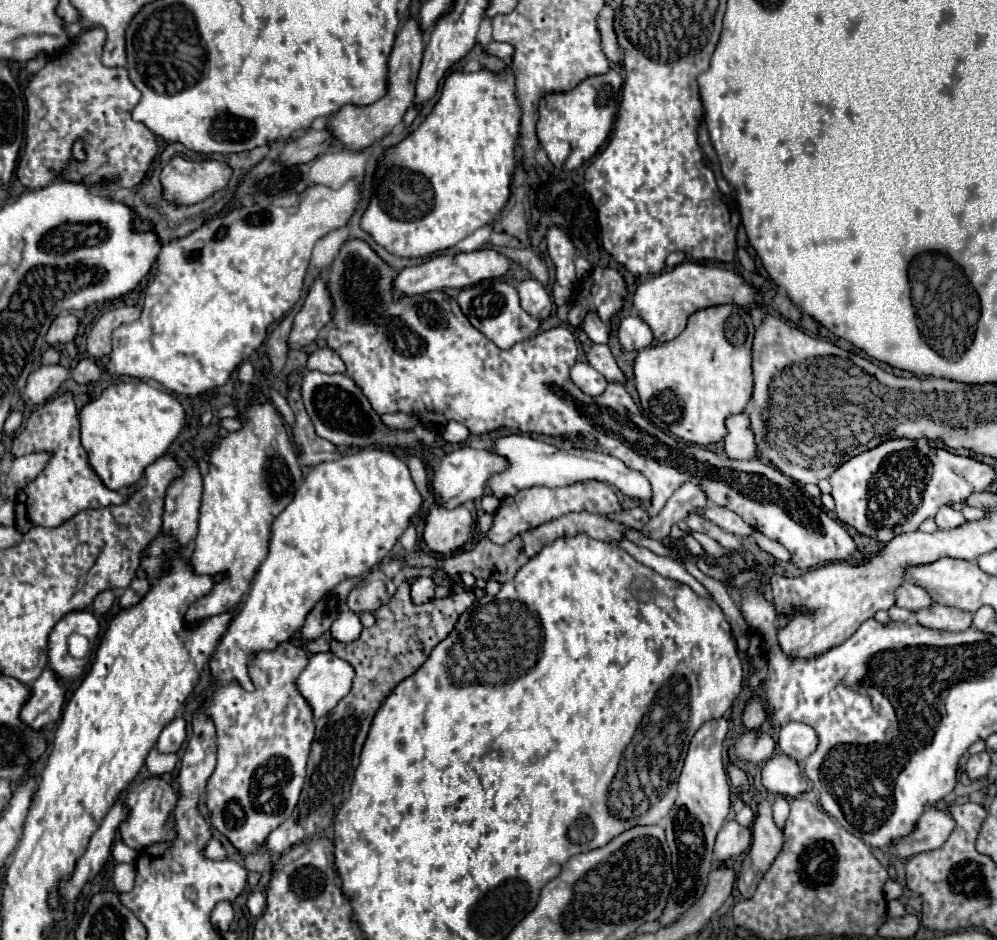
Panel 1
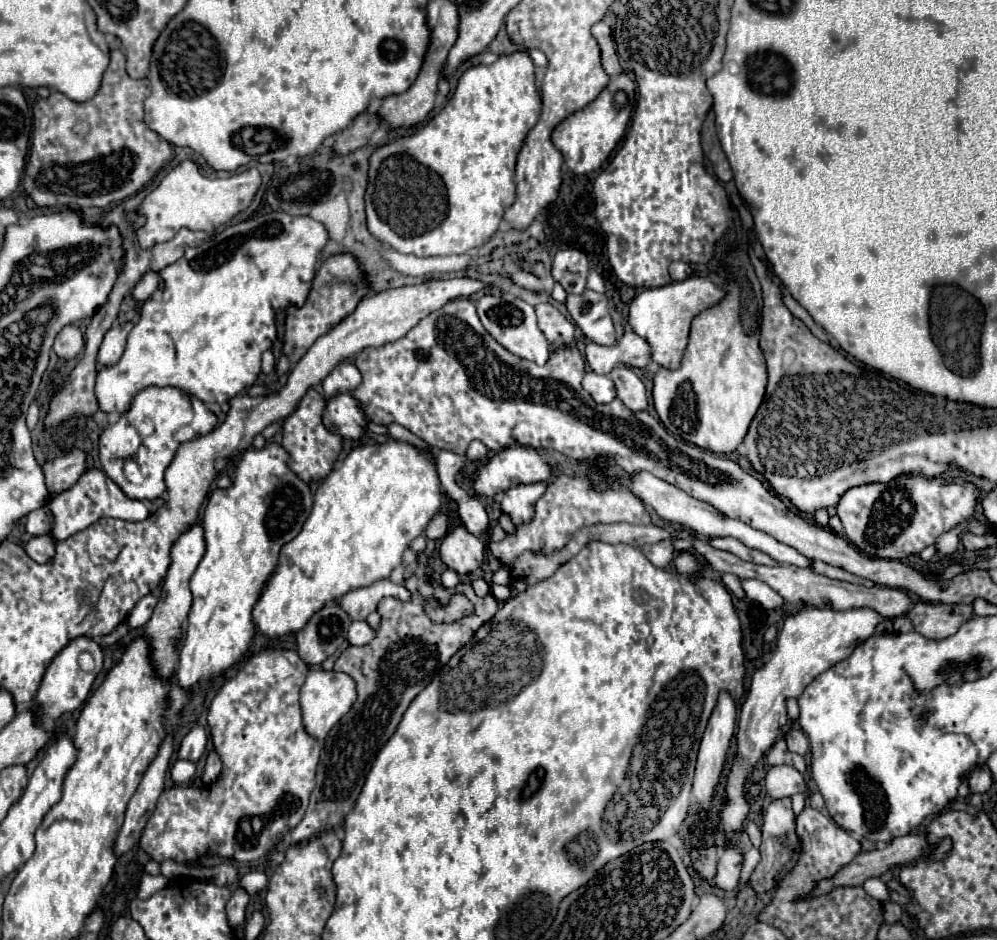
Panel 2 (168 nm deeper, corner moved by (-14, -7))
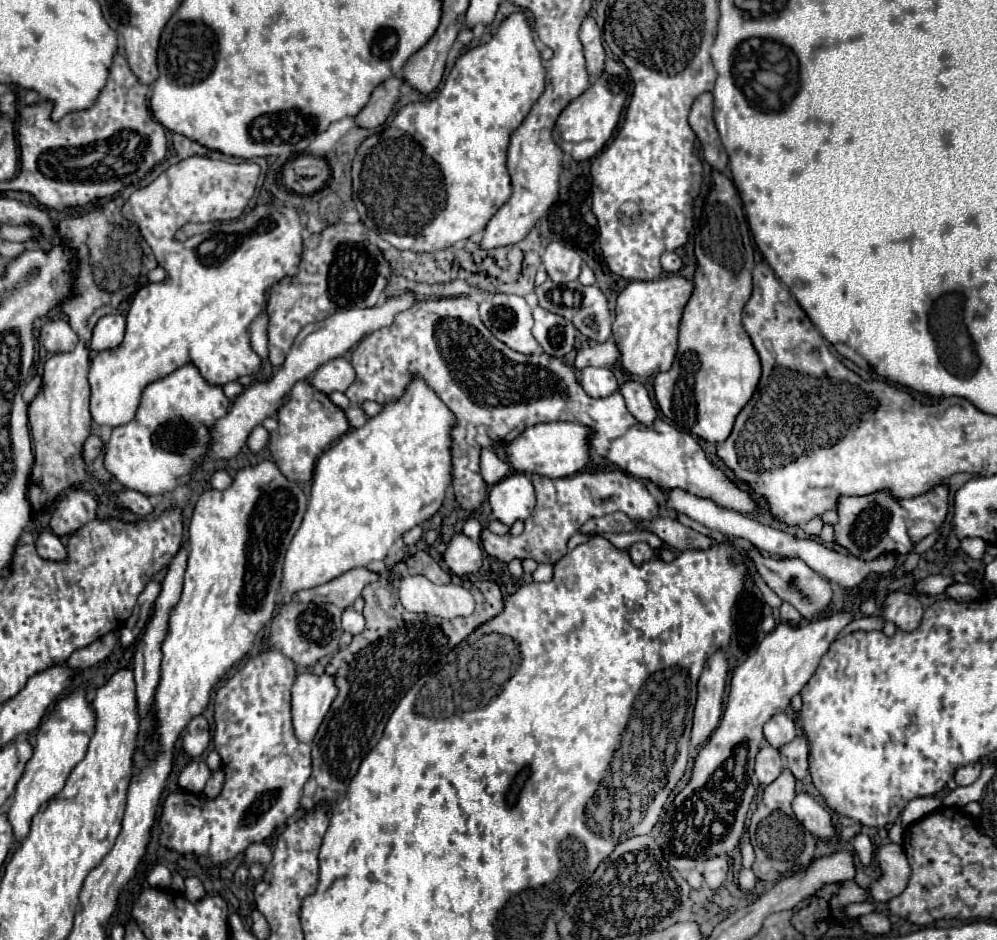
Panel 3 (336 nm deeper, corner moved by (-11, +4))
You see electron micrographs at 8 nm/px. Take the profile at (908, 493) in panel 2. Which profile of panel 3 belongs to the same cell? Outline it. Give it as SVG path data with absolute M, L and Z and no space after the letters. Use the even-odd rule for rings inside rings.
M876 492L862 498L844 496L844 500L838 504L838 516L840 520L834 526L834 542L860 560L874 560L882 554L904 556L914 548L906 534L906 510L888 492Z

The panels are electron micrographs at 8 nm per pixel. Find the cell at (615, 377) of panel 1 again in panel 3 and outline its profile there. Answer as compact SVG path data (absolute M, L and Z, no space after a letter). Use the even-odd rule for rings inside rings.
M626 382L622 386L622 396L626 400L626 406L630 414L644 426L652 426L654 420L658 418L656 408L648 396L648 390L640 382Z

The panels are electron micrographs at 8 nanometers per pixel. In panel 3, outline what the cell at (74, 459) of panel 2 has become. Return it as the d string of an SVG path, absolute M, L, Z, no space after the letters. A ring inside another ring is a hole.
M88 436L86 444L84 444L84 458L88 462L92 462L102 452L102 446L104 446L104 440L100 436Z

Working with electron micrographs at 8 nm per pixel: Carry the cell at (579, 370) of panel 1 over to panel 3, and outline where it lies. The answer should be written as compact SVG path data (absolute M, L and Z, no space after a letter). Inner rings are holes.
M588 366L578 372L578 378L580 378L580 386L584 388L584 392L592 398L606 398L618 390L618 382L616 382L612 370L608 370L608 368Z

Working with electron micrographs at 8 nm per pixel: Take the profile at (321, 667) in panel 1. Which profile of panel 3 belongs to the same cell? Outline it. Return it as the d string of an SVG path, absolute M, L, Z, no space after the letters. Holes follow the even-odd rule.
M302 672L292 686L292 726L300 742L312 742L320 722L324 720L332 700L336 698L336 684L332 676L316 676Z

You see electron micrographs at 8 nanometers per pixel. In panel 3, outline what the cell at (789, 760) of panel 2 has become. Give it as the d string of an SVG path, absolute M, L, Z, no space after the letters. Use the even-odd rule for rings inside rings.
M796 738L792 740L792 744L786 744L782 750L780 750L786 758L786 766L790 768L790 772L802 780L806 774L808 774L808 742L806 738Z

